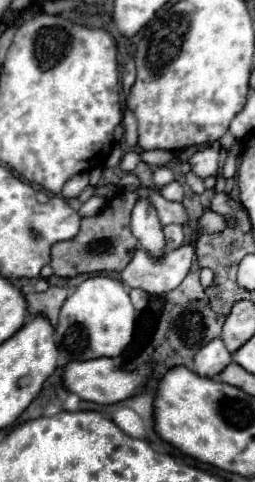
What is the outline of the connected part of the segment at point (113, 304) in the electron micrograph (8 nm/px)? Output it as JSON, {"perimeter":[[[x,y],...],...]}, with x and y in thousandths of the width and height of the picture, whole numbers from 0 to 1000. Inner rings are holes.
{"perimeter":[[[376,571],[337,579],[251,624],[220,674],[220,720],[267,749],[337,749],[384,741],[463,741],[525,691],[533,641],[478,583]]]}

